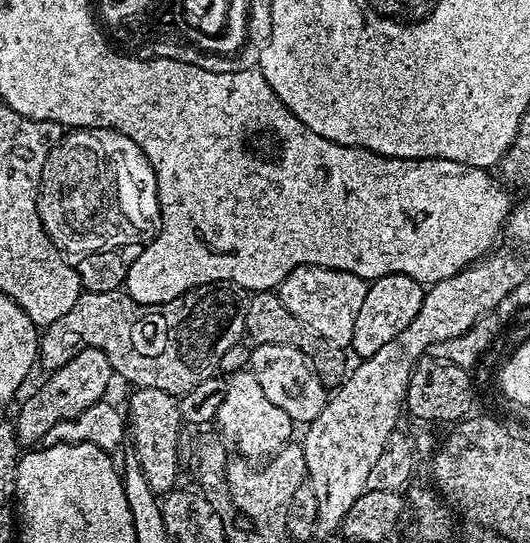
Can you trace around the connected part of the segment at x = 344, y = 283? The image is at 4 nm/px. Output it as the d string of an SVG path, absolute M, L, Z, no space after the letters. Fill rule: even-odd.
M300 266L286 276L284 283L289 286L293 282L301 282L301 302L293 298L293 302L285 302L287 308L294 313L310 329L319 333L325 330L325 339L333 345L345 348L352 343L355 332L355 316L359 316L359 308L363 308L363 300L369 291L369 282L355 276L349 270L336 270L333 274L321 274L324 266ZM305 290L325 290L325 294L305 294Z

